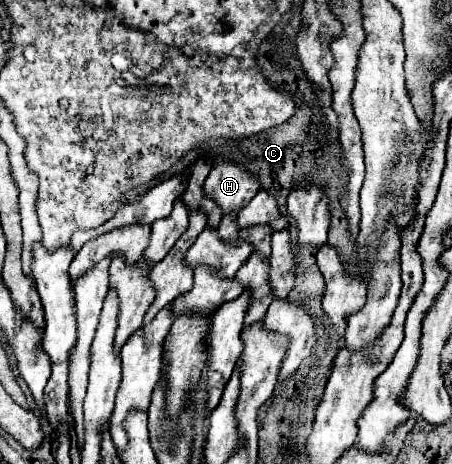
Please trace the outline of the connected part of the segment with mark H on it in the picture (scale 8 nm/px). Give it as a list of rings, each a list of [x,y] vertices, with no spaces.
[[[225,162],[209,172],[203,192],[223,214],[237,214],[259,192],[259,182],[243,166]]]

